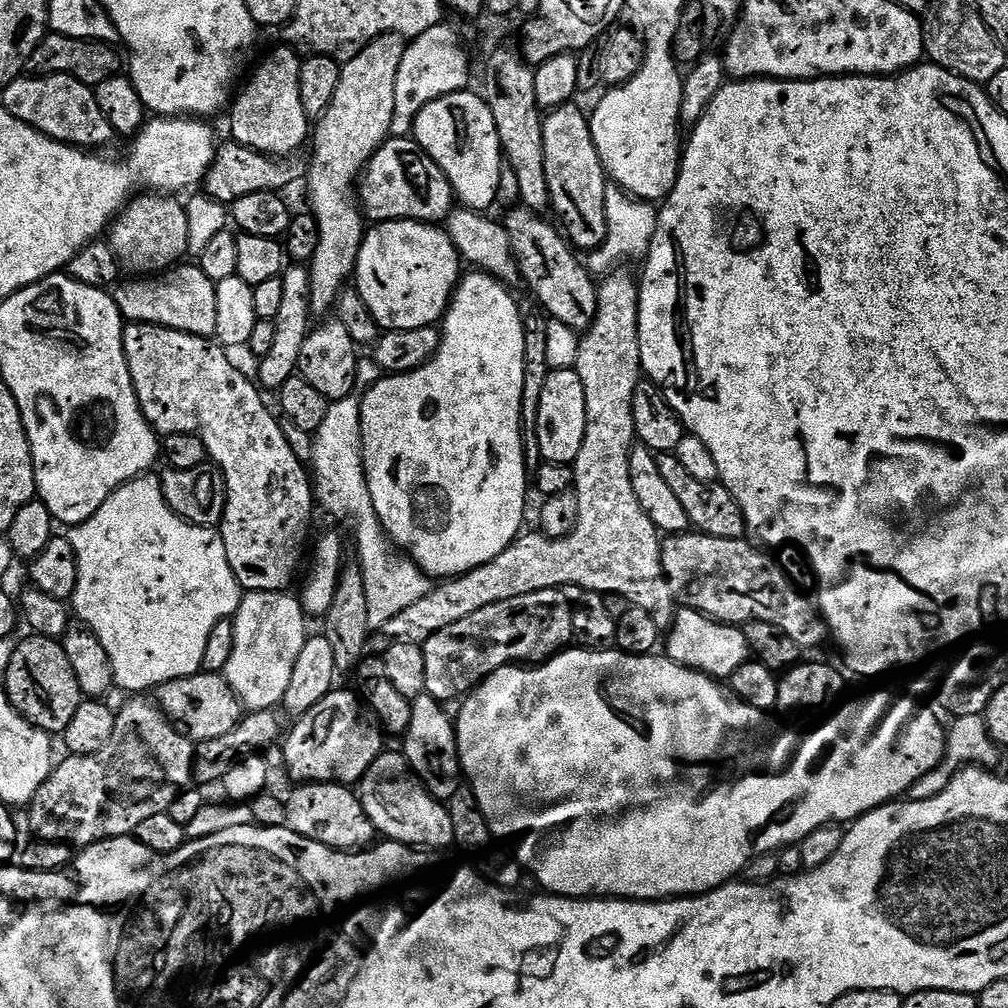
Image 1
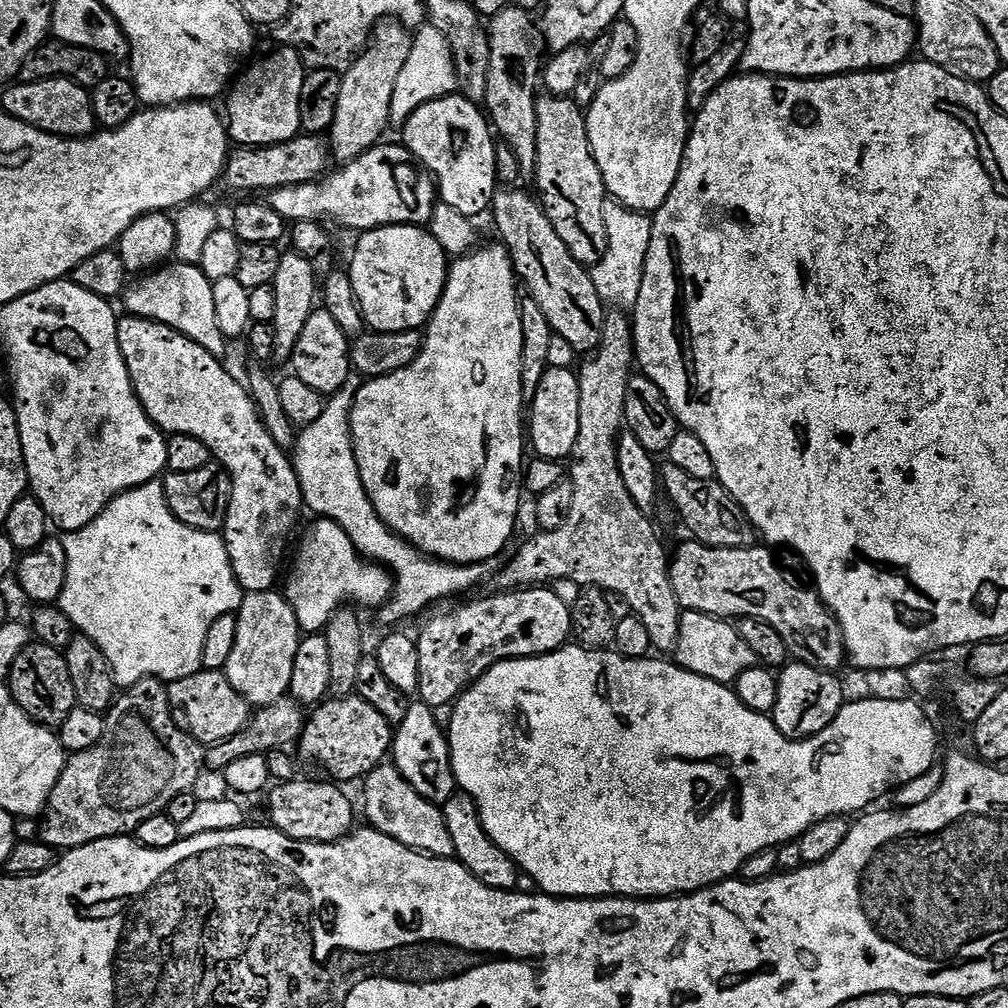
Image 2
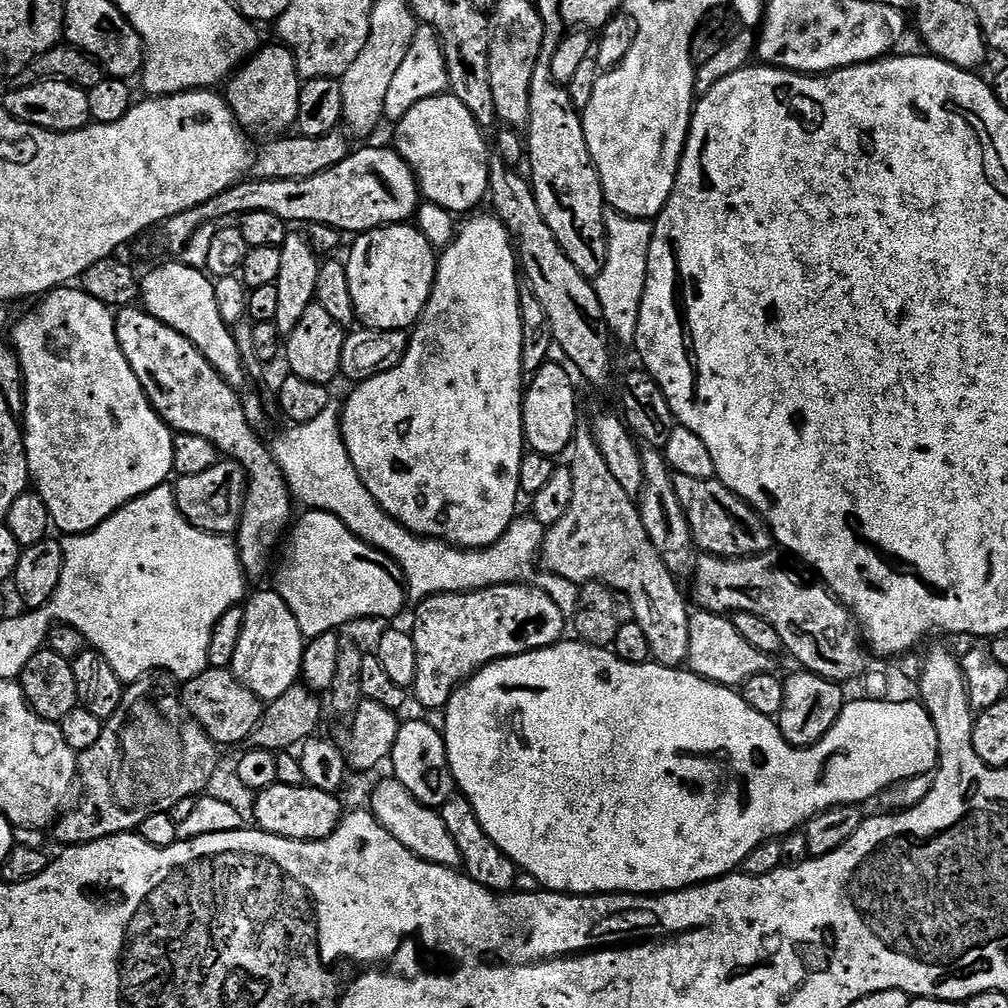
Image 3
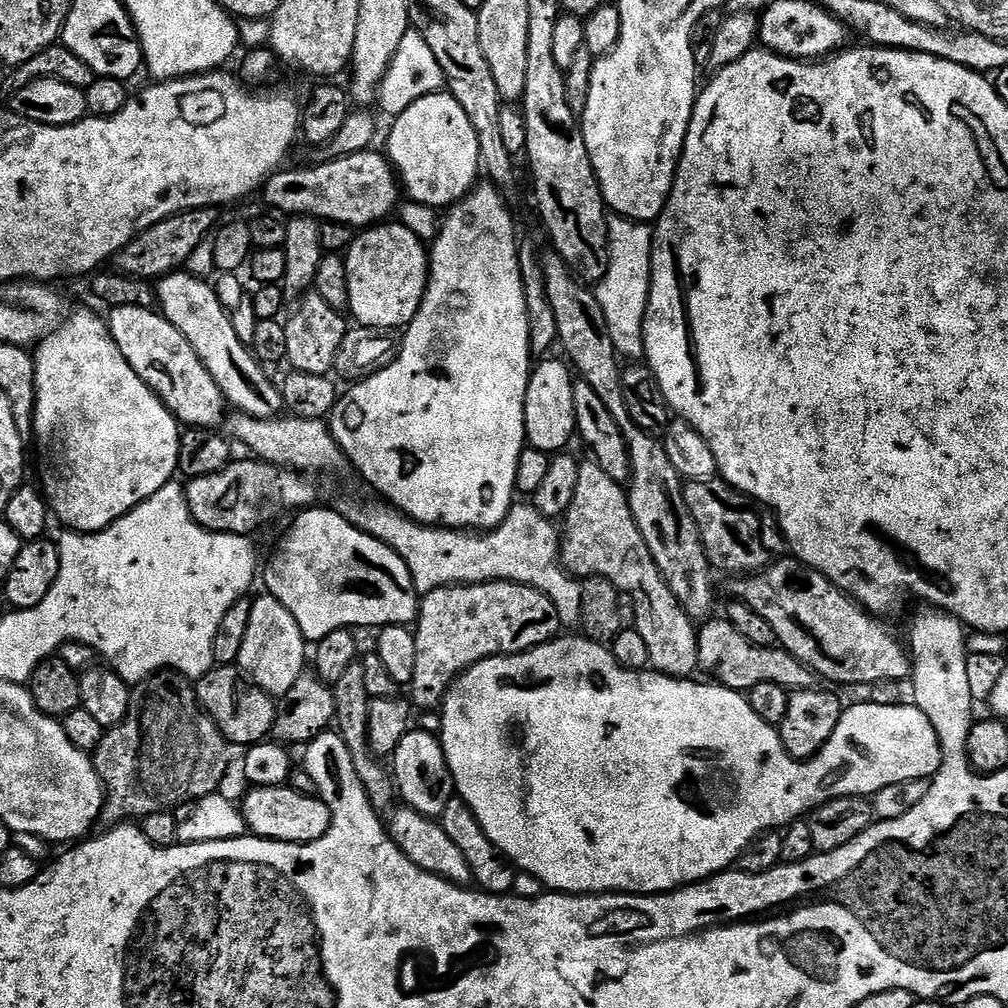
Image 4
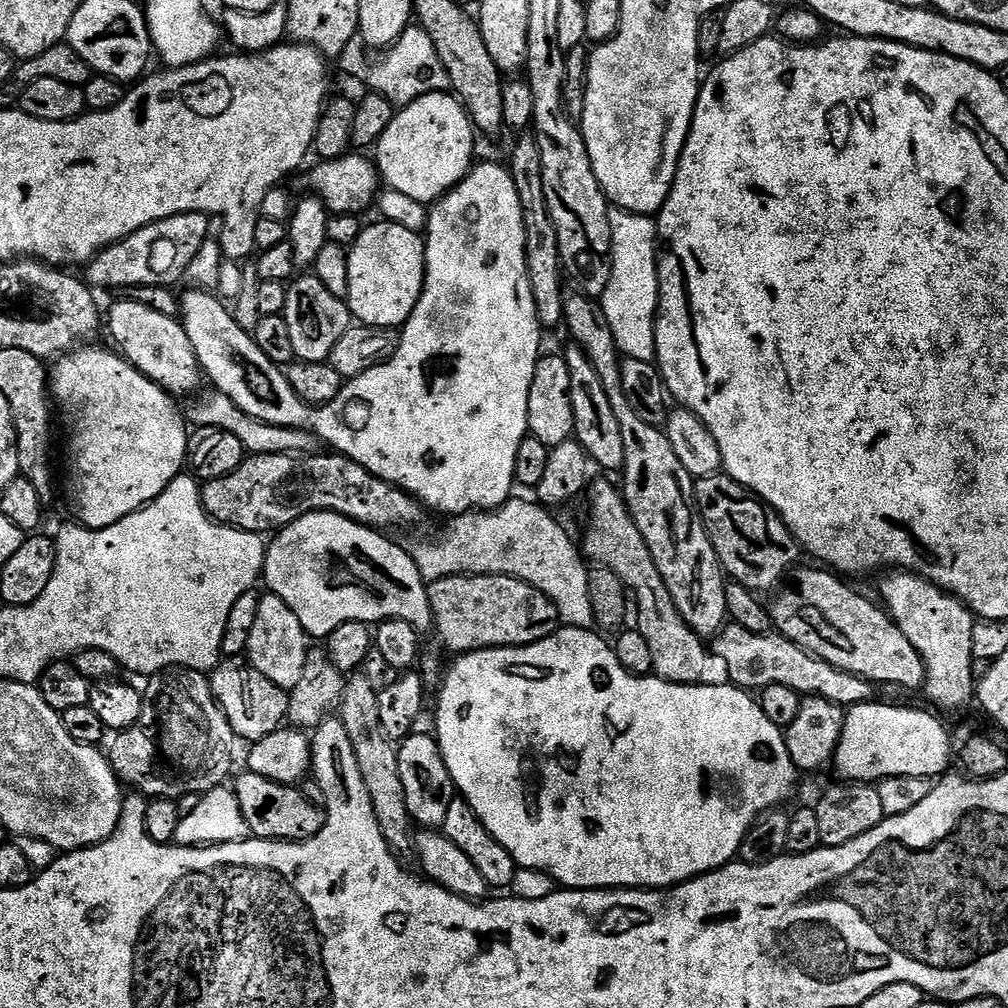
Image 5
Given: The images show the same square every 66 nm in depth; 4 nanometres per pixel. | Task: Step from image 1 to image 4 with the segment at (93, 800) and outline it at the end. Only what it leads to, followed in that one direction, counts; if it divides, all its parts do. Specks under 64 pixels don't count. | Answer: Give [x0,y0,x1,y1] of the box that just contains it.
[94,670,225,825]

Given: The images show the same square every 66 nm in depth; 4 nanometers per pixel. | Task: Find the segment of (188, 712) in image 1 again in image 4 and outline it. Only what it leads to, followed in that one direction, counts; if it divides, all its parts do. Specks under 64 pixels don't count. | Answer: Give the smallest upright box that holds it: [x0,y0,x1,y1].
[195,666,277,746]

